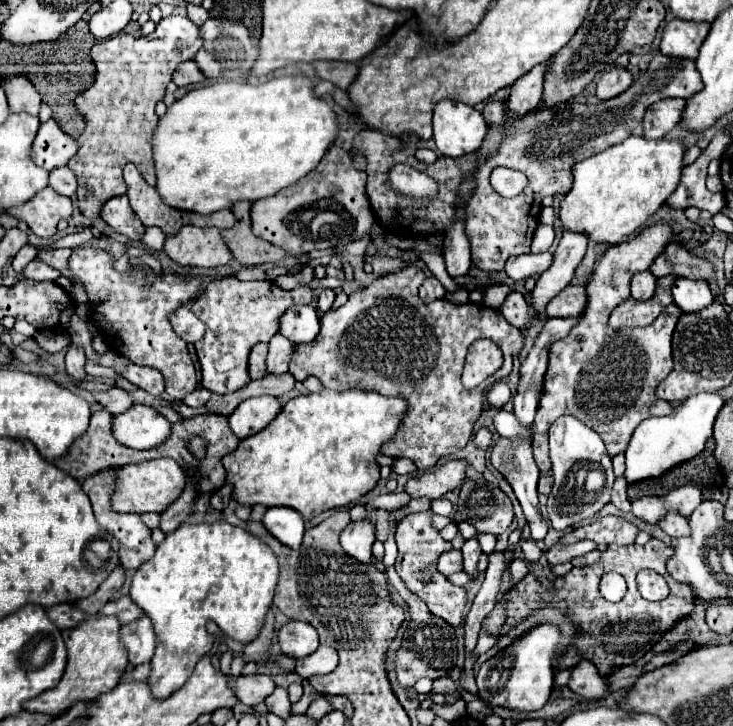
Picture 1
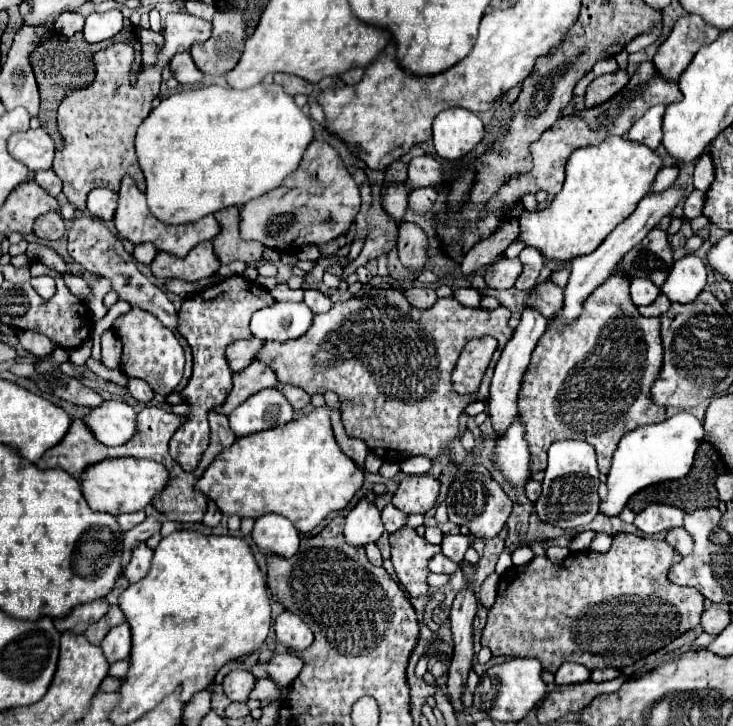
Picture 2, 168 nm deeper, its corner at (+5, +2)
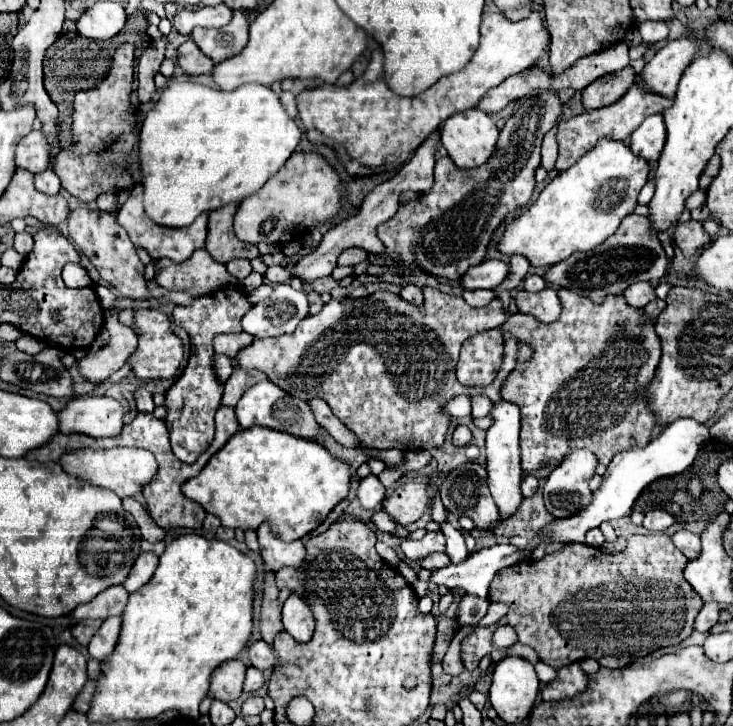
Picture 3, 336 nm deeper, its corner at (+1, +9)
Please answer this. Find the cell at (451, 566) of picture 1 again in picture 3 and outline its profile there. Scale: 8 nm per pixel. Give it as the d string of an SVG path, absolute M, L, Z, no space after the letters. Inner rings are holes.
M432 553L432 555L428 555L428 557L420 563L420 567L430 569L430 571L442 569L442 567L446 567L446 565L450 565L450 559L448 559L446 553Z

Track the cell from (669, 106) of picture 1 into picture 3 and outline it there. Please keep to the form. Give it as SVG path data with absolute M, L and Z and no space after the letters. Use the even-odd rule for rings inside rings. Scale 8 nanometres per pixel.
M654 113L642 121L642 125L630 135L630 147L646 161L656 161L666 143L666 125L662 113Z

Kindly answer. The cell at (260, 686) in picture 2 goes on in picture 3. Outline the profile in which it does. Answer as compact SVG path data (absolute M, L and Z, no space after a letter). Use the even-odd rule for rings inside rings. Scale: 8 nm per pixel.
M248 667L246 681L244 681L244 691L246 691L246 693L254 693L254 691L258 691L264 683L266 683L264 673L262 673L260 669L256 669L256 667Z

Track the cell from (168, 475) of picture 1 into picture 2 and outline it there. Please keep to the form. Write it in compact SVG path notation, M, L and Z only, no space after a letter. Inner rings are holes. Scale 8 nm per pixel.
M108 458L104 462L88 466L80 476L82 494L92 510L110 512L112 516L120 516L124 512L144 510L156 492L160 492L168 484L168 470L154 460L138 460L138 458Z

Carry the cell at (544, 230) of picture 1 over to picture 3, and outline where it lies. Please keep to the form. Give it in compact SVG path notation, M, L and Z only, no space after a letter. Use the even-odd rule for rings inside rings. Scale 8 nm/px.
M526 275L524 281L522 281L522 287L526 291L540 291L540 289L546 287L546 281L540 275Z

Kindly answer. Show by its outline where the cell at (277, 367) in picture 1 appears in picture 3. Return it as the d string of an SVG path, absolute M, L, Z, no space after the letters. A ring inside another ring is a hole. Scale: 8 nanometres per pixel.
M234 369L234 373L230 375L230 379L224 385L222 405L234 407L246 389L250 389L254 383L264 381L264 379L266 379L266 375L262 371L250 371L250 373L246 373L242 369Z

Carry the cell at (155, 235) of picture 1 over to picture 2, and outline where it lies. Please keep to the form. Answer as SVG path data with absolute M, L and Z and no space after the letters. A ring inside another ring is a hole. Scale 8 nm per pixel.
M140 244L138 248L134 248L134 258L140 262L140 264L150 264L156 256L156 248L152 244Z

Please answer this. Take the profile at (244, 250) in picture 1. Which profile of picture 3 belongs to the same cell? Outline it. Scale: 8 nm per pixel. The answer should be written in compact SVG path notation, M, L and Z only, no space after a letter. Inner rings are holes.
M230 203L230 205L220 207L210 213L206 251L220 263L228 263L238 257L244 257L244 259L258 257L256 245L244 243L234 235L232 219L234 219L236 211L238 211L238 203Z

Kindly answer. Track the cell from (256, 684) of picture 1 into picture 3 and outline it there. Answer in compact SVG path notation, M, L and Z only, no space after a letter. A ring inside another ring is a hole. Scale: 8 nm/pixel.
M232 659L216 667L216 673L210 681L210 697L220 701L232 701L242 695L242 685L246 677L246 665L240 659Z

